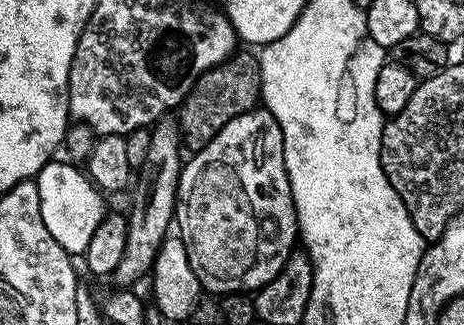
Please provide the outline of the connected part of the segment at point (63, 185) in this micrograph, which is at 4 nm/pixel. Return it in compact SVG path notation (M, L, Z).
M54 159L48 161L35 178L43 227L47 227L47 231L51 231L51 239L55 239L55 243L59 243L59 247L63 247L63 251L71 255L85 254L95 227L99 227L107 212L104 201L106 198L102 190L98 189L82 170L80 173L77 169L80 168L68 160Z

